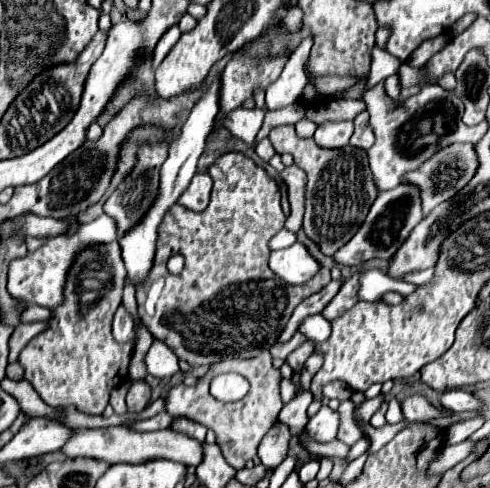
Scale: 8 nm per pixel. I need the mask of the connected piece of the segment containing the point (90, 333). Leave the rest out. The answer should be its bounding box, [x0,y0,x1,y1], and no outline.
[19,241,133,415]

